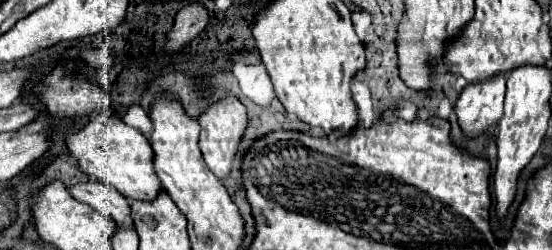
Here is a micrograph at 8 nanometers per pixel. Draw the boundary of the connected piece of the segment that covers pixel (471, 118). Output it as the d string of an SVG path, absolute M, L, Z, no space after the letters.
M495 75L495 79L467 85L455 101L455 113L461 129L475 137L495 125L503 115L503 97L505 75Z

